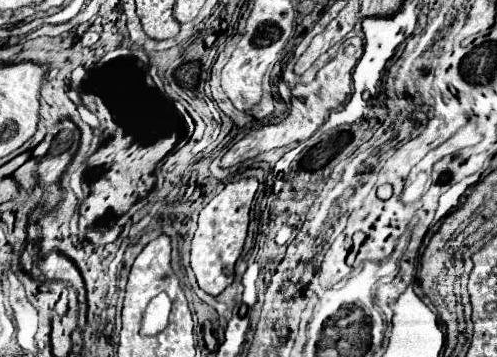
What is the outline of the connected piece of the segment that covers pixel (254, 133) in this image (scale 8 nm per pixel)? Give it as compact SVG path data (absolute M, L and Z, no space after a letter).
M354 36L354 38L346 38L340 44L340 52L334 60L330 60L316 76L314 82L310 84L298 84L292 90L292 106L290 106L290 114L284 122L278 124L262 124L258 130L250 130L240 142L236 142L220 160L220 168L230 168L236 166L248 158L256 158L262 152L274 150L274 148L282 148L294 142L302 142L308 140L320 126L322 122L328 118L328 114L340 106L344 106L346 98L352 92L352 70L358 64L360 56L362 56L362 38Z

